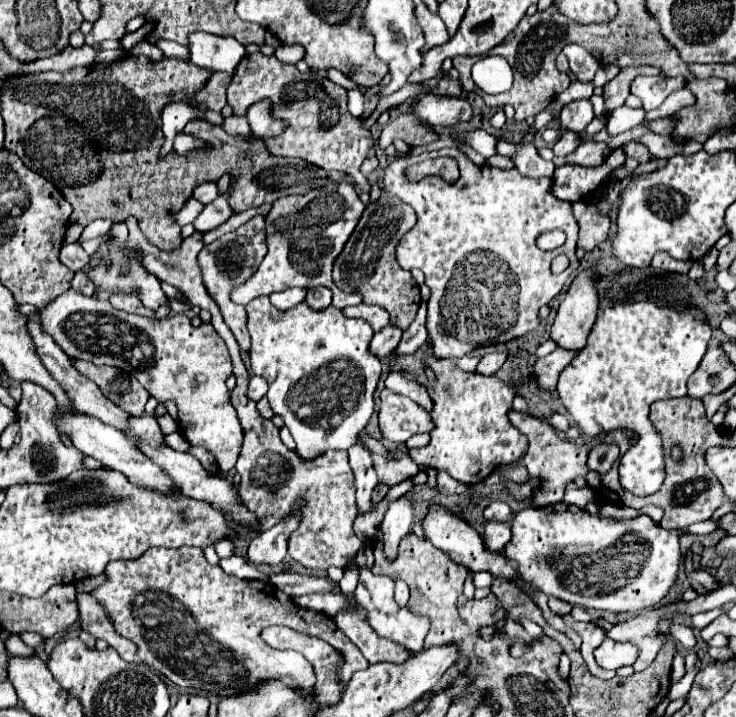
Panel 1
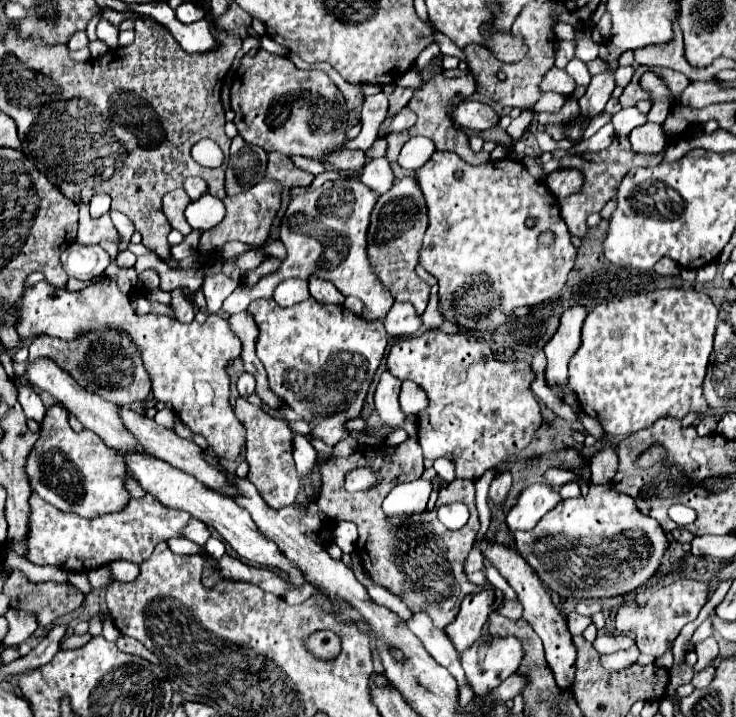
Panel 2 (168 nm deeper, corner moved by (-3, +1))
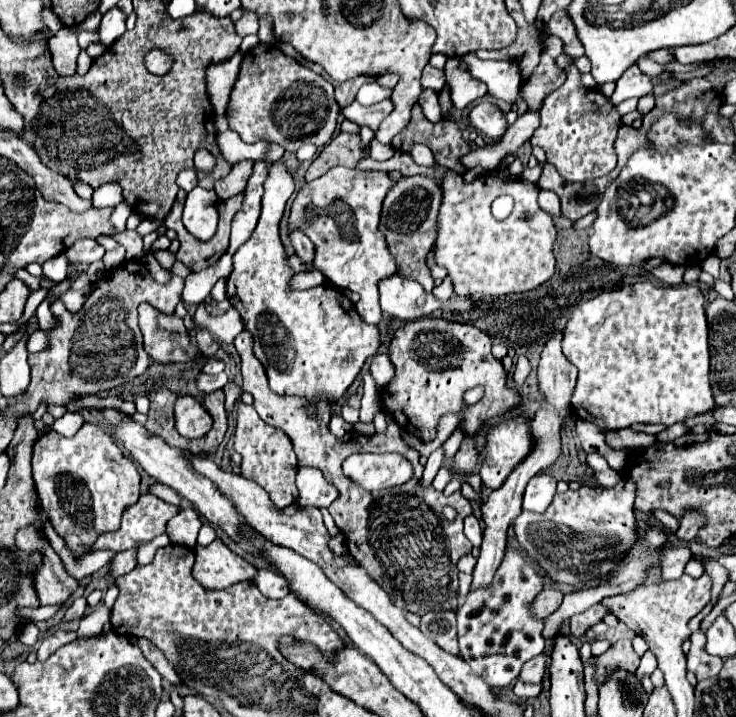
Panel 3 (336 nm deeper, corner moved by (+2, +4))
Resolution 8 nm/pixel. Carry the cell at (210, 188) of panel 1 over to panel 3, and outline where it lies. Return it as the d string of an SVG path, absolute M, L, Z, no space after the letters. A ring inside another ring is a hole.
M186 169L186 171L182 171L182 173L178 175L176 183L178 183L178 187L184 189L186 193L192 191L192 189L198 185L198 181L196 181L196 171L194 171L194 169Z

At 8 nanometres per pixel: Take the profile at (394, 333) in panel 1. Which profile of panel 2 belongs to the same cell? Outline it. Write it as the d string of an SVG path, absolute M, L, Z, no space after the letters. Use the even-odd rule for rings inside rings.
M395 302L391 306L391 310L387 312L383 324L385 324L387 334L397 338L397 336L413 336L413 334L417 334L423 322L421 322L421 316L415 312L413 304Z

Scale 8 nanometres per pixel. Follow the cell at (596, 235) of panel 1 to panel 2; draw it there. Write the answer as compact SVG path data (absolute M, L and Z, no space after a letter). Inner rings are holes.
M615 136L613 142L609 144L609 148L601 150L601 152L585 152L585 154L573 154L573 156L565 156L559 162L559 170L579 170L583 174L583 186L579 192L563 198L559 202L559 210L563 220L567 222L567 228L571 228L571 234L575 236L583 236L587 234L587 216L593 212L601 212L603 206L615 196L617 186L621 184L623 176L633 168L633 166L655 166L661 164L665 158L665 150L659 154L639 154L631 150L631 142L629 136Z

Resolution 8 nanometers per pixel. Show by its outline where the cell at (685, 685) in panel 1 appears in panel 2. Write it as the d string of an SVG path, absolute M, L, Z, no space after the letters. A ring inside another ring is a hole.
M713 608L713 612L711 612L711 616L695 630L695 634L693 634L693 644L701 642L701 640L705 640L705 638L709 638L709 636L713 634L713 614L715 614L715 608Z

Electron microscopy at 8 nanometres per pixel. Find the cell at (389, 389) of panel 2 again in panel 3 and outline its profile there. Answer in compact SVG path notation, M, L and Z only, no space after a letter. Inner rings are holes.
M378 353L372 357L372 365L370 365L370 375L376 381L376 389L382 391L388 387L388 383L394 377L394 365L392 361L386 357L386 353Z

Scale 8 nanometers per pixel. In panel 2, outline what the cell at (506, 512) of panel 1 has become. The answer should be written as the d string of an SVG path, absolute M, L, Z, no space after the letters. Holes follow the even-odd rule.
M505 472L505 474L497 476L497 478L491 482L491 486L489 486L489 498L491 498L495 504L501 504L501 502L505 500L509 488L511 488L511 476L507 476L507 472Z

